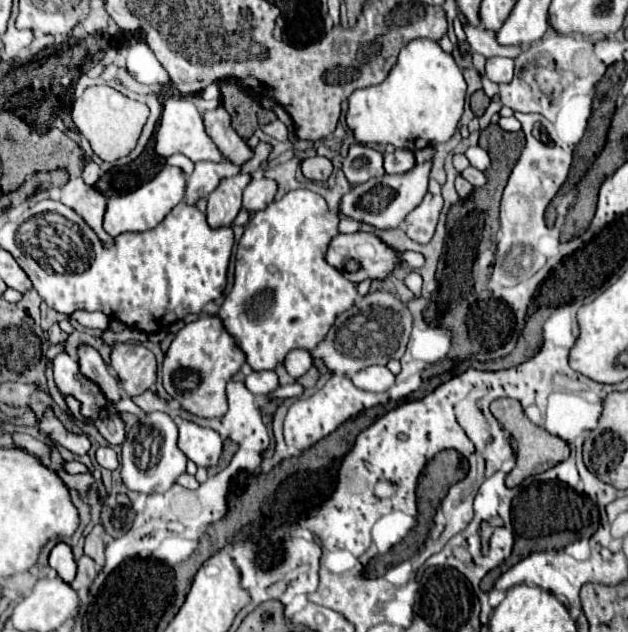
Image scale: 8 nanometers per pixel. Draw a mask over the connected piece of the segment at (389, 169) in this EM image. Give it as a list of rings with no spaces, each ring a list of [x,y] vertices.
[[[395,150],[385,154],[385,172],[387,174],[403,174],[415,166],[415,152],[411,150]]]

